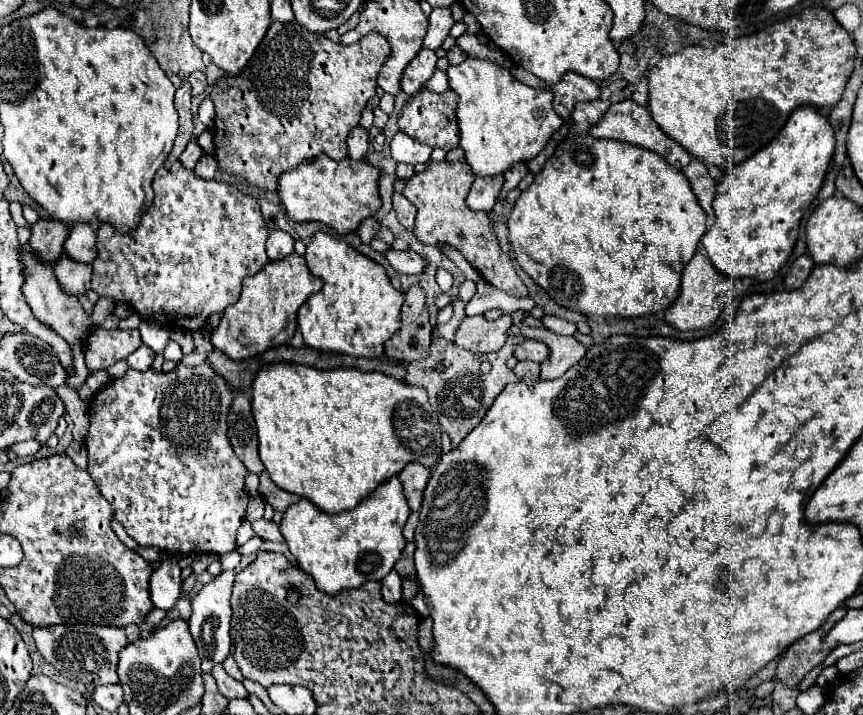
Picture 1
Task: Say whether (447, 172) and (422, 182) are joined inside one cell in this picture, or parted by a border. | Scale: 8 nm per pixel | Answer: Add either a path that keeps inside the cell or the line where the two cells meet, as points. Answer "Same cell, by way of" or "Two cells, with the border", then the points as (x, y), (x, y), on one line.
Same cell, by way of (434, 174)

